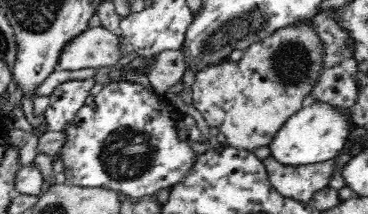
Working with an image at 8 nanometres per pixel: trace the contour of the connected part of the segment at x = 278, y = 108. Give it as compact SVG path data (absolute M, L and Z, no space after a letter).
M308 21L295 23L267 35L261 42L244 50L239 62L223 61L209 65L194 76L192 103L202 114L209 127L218 128L226 142L235 148L253 151L259 146L268 146L277 131L306 103L306 97L317 82L321 70L321 39Z

